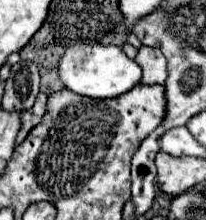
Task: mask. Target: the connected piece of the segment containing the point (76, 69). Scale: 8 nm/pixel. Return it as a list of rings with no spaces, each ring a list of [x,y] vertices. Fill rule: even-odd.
[[[71,44],[65,48],[59,60],[59,80],[63,86],[75,94],[89,98],[115,98],[131,90],[141,80],[141,68],[125,56],[119,46],[101,44]]]

